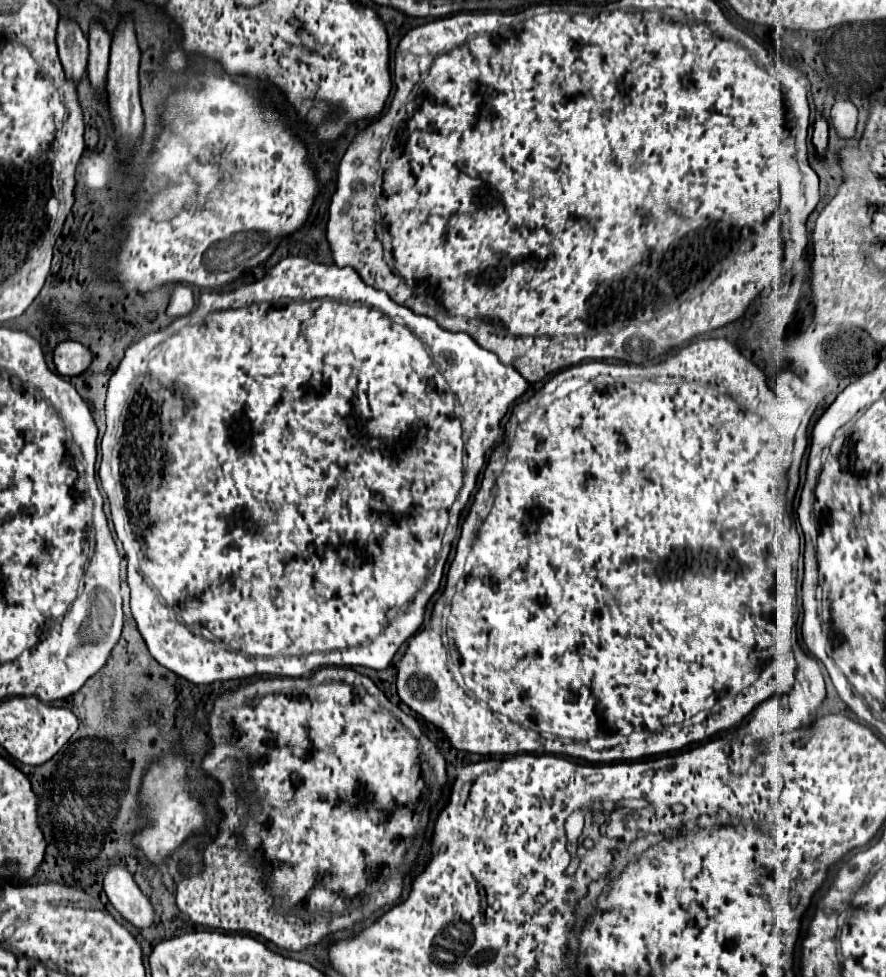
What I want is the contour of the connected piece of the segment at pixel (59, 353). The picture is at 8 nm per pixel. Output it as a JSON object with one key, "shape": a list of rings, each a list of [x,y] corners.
{"shape":[[[60,342],[54,348],[54,366],[62,376],[78,376],[90,366],[92,352],[80,342]]]}

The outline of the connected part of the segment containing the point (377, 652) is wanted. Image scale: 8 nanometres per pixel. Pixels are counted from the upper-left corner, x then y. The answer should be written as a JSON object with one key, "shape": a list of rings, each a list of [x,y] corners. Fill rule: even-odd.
{"shape":[[[298,256],[280,260],[274,268],[270,268],[264,274],[264,278],[260,278],[256,282],[240,284],[240,286],[226,290],[226,292],[212,292],[210,290],[210,292],[200,294],[198,306],[194,308],[194,312],[174,320],[174,324],[170,324],[158,332],[150,332],[150,334],[142,336],[140,340],[132,342],[130,348],[126,348],[126,354],[124,354],[120,366],[116,368],[116,372],[110,378],[110,384],[108,384],[106,431],[101,441],[100,482],[108,494],[108,500],[110,500],[111,519],[114,522],[116,536],[122,542],[126,558],[128,558],[127,582],[130,587],[131,612],[152,658],[158,664],[162,664],[164,668],[176,672],[178,676],[182,676],[194,684],[212,684],[218,680],[224,682],[224,680],[234,680],[234,678],[248,678],[254,674],[274,677],[305,677],[306,674],[310,674],[322,666],[368,666],[374,670],[388,668],[394,654],[398,652],[398,648],[422,624],[426,604],[440,586],[442,566],[444,566],[448,552],[450,552],[450,548],[448,548],[450,536],[444,538],[444,548],[442,548],[442,536],[444,534],[457,534],[458,530],[449,531],[447,529],[450,517],[458,516],[460,521],[460,516],[468,504],[470,494],[476,486],[476,476],[478,476],[480,468],[484,466],[488,452],[502,438],[500,420],[508,412],[512,402],[516,398],[520,398],[522,392],[526,392],[526,388],[528,388],[528,382],[522,380],[522,376],[512,366],[504,366],[496,354],[480,348],[468,334],[448,332],[448,330],[440,328],[432,318],[414,314],[414,312],[410,312],[410,308],[396,304],[384,292],[374,290],[368,284],[364,284],[364,280],[354,272],[354,268],[350,268],[350,266],[338,268],[336,264],[330,264],[330,266],[316,264],[316,262],[310,262],[308,258],[298,258]]]}

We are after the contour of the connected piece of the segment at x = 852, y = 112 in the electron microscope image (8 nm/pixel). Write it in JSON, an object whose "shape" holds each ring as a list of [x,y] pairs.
{"shape":[[[836,100],[832,106],[832,126],[838,130],[840,136],[844,138],[852,138],[854,130],[856,130],[856,116],[858,110],[850,100]]]}

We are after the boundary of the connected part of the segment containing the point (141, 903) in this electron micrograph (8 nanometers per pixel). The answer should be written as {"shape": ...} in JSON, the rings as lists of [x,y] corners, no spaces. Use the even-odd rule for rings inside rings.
{"shape":[[[112,864],[104,876],[104,892],[112,906],[134,926],[146,928],[152,926],[154,922],[154,910],[152,904],[148,902],[146,896],[142,896],[140,888],[132,880],[132,874],[118,866]]]}

